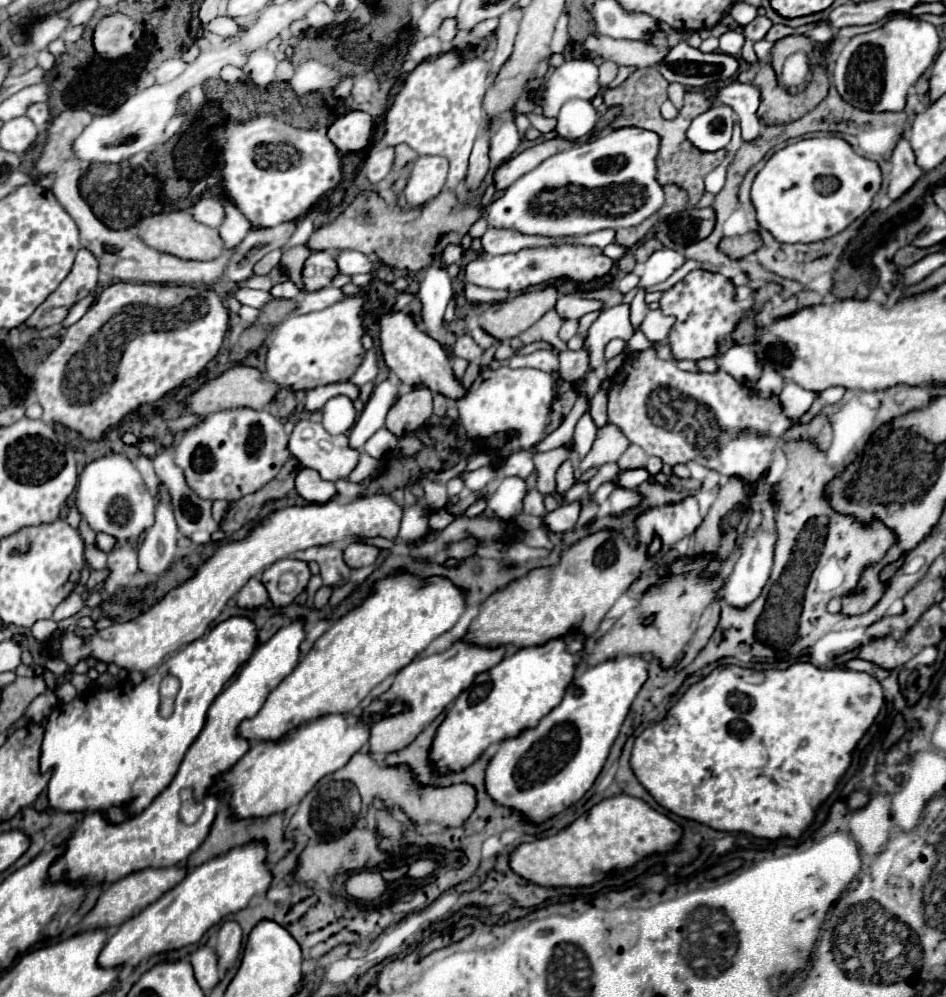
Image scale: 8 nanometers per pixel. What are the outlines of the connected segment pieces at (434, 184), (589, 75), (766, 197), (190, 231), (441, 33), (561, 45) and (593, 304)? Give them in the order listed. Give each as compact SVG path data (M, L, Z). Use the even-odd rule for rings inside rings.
M424 155L414 161L408 175L408 185L404 189L404 199L408 207L416 209L432 201L444 187L448 175L448 161L436 155Z
M570 59L552 75L544 77L542 93L536 93L536 103L544 107L546 117L556 117L560 107L570 99L592 101L600 91L598 67L590 59Z
M812 137L776 151L752 185L758 223L782 243L816 243L844 231L864 215L880 191L882 173L876 161L860 157L840 137Z
M172 211L172 213L158 213L144 217L138 223L138 237L150 245L152 249L182 257L182 259L196 259L196 261L210 261L224 251L224 241L220 239L218 229L198 223L188 211Z
M446 19L446 21L442 23L442 27L438 29L436 35L438 35L440 41L444 43L444 47L448 47L450 41L454 39L454 19Z
M563 13L560 16L553 34L549 55L562 53L569 43L570 36L568 33L568 19L569 17L567 13Z
M560 295L554 305L554 311L562 319L580 319L586 313L600 311L602 305L604 303L598 299L586 299L586 297L578 297L578 295Z

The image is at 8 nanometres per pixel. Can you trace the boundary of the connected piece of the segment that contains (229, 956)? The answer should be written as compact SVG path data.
M224 921L220 931L218 931L218 941L216 941L216 955L218 955L218 967L222 971L228 971L240 953L242 945L242 929L236 921Z

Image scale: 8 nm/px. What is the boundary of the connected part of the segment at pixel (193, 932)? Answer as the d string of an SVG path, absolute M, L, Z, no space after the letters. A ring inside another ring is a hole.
M248 843L222 857L214 857L204 865L190 869L174 889L164 893L156 903L148 905L142 913L130 917L130 921L124 921L102 947L98 965L104 969L136 967L152 955L198 943L210 927L220 923L222 917L244 909L254 895L264 895L270 881L272 875L266 865L264 845Z

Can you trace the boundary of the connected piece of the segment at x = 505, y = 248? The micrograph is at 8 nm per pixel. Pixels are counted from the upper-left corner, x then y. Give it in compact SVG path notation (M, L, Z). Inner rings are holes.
M488 229L482 237L482 253L486 255L504 255L504 253L514 253L524 247L542 247L542 245L552 245L556 239L548 237L526 237L522 233L514 233L510 229Z

